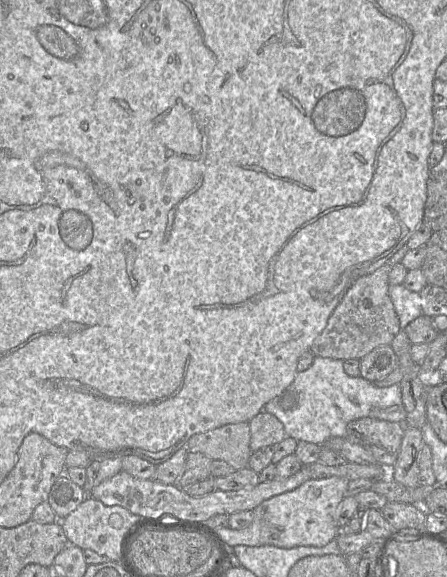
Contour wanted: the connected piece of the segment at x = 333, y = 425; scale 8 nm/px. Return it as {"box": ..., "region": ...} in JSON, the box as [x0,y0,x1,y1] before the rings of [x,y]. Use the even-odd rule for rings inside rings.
{"box":[262,356,407,445],"region":[[[315,356],[307,370],[298,372],[288,390],[266,403],[262,412],[276,416],[283,424],[287,436],[317,445],[324,445],[333,437],[345,438],[347,424],[359,418],[372,417],[405,424],[407,417],[399,384],[378,387],[362,376],[348,375],[344,371],[342,359],[320,356]],[[287,394],[295,398],[295,404],[290,409],[280,406],[280,399]]]}

